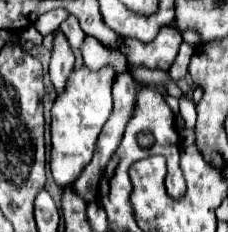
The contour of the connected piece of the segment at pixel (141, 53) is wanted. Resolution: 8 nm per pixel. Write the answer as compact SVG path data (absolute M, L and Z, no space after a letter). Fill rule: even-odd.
M164 25L150 43L142 43L138 39L124 39L120 51L126 55L130 65L146 65L150 69L168 71L168 67L172 67L172 63L176 61L180 43L180 31Z

